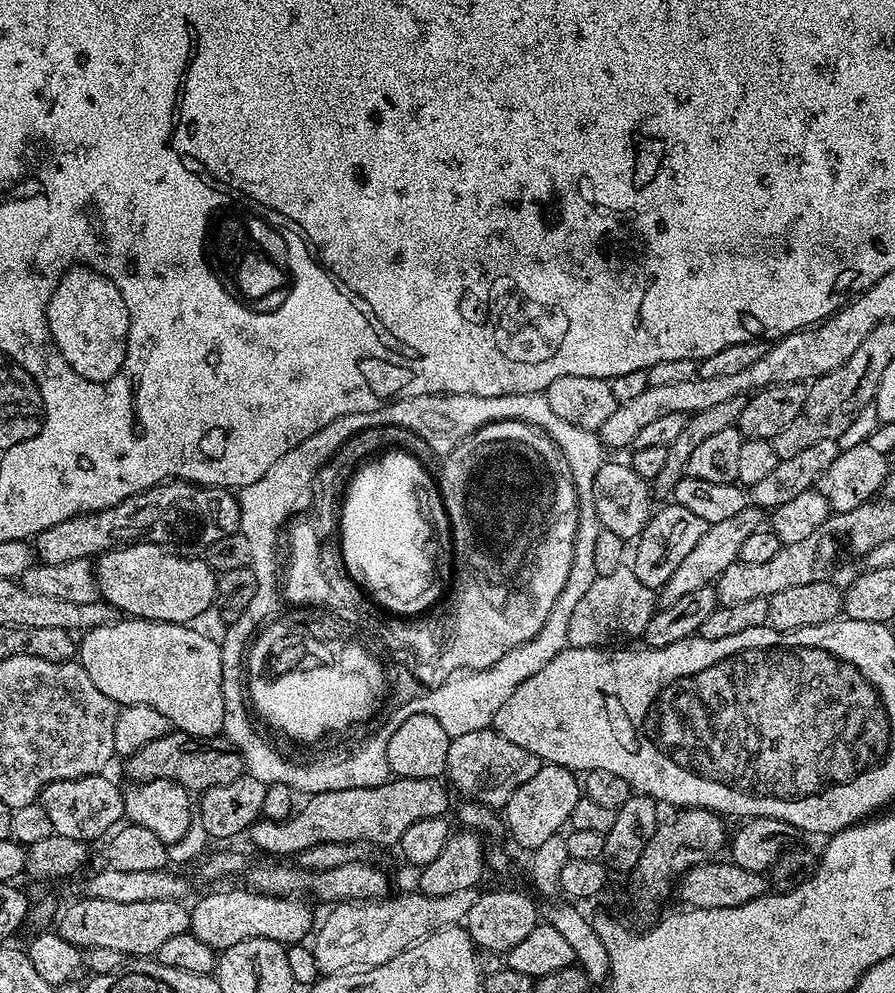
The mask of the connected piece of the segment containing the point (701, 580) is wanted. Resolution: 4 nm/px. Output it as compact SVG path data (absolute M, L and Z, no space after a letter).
M749 506L746 510L742 510L742 514L734 514L734 518L708 525L702 538L698 538L698 542L694 545L694 550L690 550L690 554L686 554L686 558L682 558L678 568L658 589L659 607L671 606L673 602L678 602L678 598L682 598L685 594L691 594L694 590L702 590L713 585L717 577L726 570L726 566L739 560L742 542L746 542L746 538L750 538L750 534L761 531L760 516L762 516L761 509Z

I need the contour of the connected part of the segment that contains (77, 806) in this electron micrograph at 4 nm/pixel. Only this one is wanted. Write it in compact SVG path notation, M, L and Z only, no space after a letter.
M97 774L59 780L50 782L40 791L38 802L50 817L55 835L93 842L92 840L98 839L99 836L107 837L125 819L124 794L121 785L116 785L106 777L107 775Z

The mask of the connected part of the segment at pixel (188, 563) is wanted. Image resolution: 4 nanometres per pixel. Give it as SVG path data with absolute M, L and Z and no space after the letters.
M125 544L105 552L95 561L94 571L96 584L100 587L101 597L116 609L117 613L128 618L142 620L158 620L161 624L188 624L196 622L207 608L213 607L216 599L217 573L214 572L204 558L191 560L191 555L177 554L157 544Z

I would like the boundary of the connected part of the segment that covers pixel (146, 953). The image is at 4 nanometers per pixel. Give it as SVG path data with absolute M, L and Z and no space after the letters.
M83 898L72 904L59 917L58 931L66 942L87 950L94 946L110 946L126 958L148 958L156 953L162 942L182 934L192 927L192 917L187 907L178 900L166 902L106 902L102 898Z

